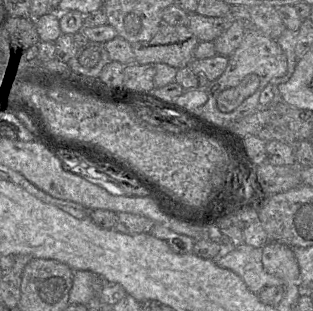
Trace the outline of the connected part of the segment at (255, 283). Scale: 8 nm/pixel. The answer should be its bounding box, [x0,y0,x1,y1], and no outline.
[212,244,283,294]

